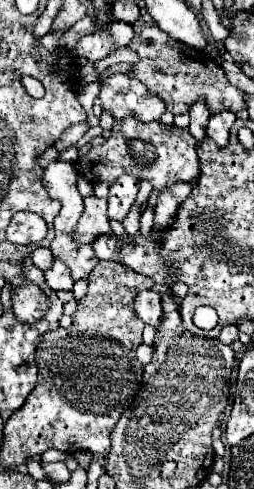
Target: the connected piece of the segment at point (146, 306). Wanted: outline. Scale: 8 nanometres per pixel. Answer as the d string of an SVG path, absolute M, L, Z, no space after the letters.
M141 291L135 299L135 313L143 319L143 323L157 327L161 317L163 317L163 305L161 305L161 295L155 291Z

